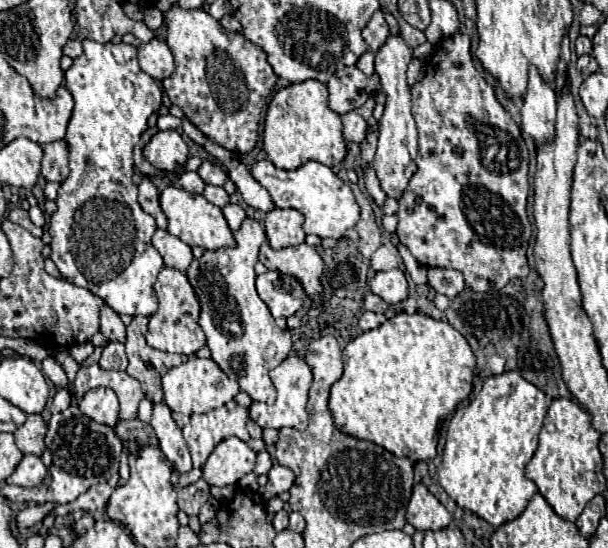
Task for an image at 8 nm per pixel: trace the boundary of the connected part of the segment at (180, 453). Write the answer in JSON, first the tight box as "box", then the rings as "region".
{"box":[151,402,191,472],"region":[[[165,402],[153,404],[153,420],[151,426],[159,438],[163,454],[177,466],[177,472],[189,472],[191,470],[191,456],[185,444],[185,438],[181,434],[181,428],[171,418],[171,408]]]}

